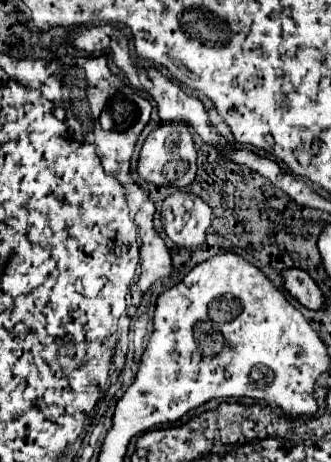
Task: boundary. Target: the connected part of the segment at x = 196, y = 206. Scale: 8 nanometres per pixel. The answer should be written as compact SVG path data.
M172 193L162 203L162 227L176 247L196 249L206 241L212 209L194 193Z

